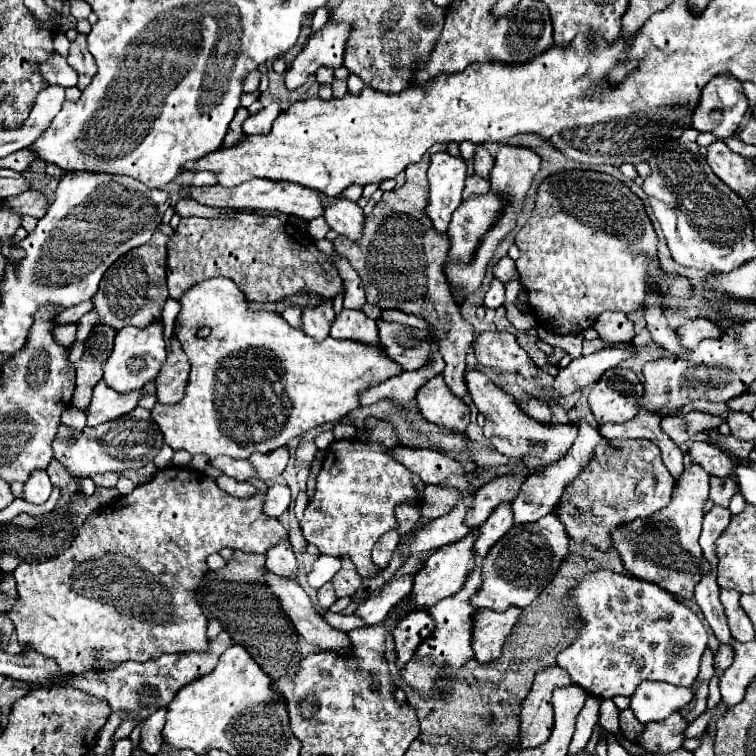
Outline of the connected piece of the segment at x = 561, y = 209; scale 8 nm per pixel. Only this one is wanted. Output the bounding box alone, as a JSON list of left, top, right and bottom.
[516,169,692,335]

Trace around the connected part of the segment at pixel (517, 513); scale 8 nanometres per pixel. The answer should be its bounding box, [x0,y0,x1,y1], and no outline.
[512,423,602,525]

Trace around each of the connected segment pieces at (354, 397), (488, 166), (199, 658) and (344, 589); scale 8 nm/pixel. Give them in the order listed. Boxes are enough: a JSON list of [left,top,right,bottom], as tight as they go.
[[152,277,402,461],[474,145,494,179],[54,631,232,741],[332,557,364,597]]

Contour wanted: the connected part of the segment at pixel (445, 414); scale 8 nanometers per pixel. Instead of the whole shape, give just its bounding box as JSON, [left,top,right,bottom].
[416,375,470,429]

